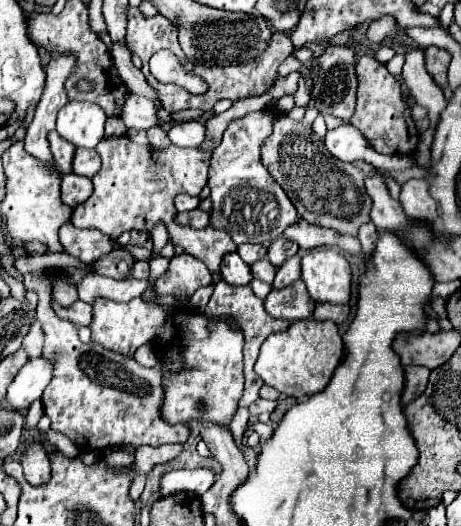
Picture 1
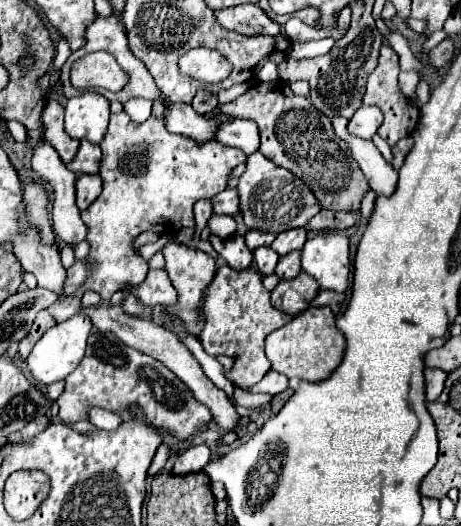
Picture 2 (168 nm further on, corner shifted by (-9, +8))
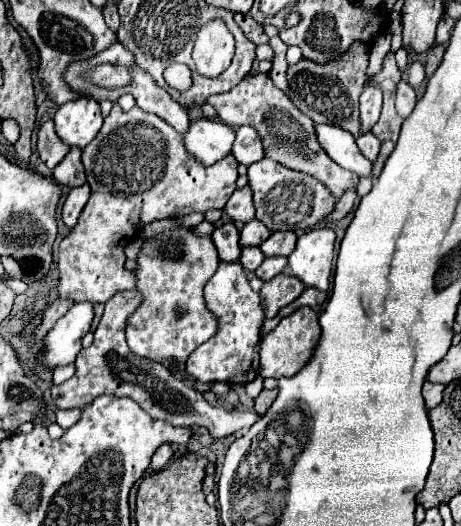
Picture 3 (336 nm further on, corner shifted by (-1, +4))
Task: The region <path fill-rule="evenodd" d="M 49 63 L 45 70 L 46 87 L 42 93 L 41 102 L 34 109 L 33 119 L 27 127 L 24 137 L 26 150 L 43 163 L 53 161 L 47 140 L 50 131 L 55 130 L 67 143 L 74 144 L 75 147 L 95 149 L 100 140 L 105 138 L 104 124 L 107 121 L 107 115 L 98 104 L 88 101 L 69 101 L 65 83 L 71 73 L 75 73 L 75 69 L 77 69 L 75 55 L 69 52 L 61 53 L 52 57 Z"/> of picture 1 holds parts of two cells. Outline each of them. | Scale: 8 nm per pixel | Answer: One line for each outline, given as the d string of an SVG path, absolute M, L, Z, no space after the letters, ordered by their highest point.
M69 52L55 55L49 63L45 70L46 87L41 102L34 109L33 119L24 137L26 150L43 163L53 161L47 136L55 130L58 111L69 102L65 83L77 69L77 59Z
M69 101L58 111L55 131L75 147L95 149L105 138L107 115L98 104Z

